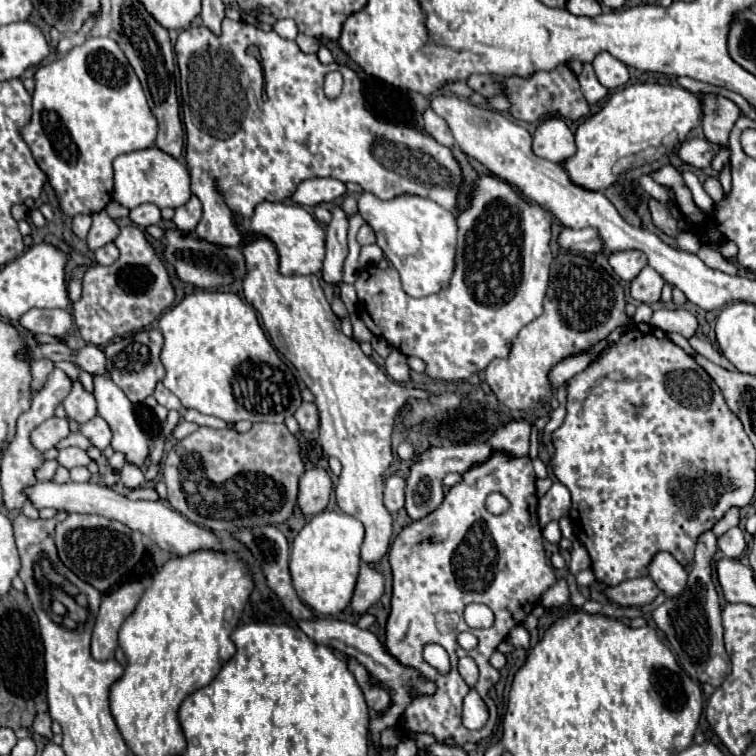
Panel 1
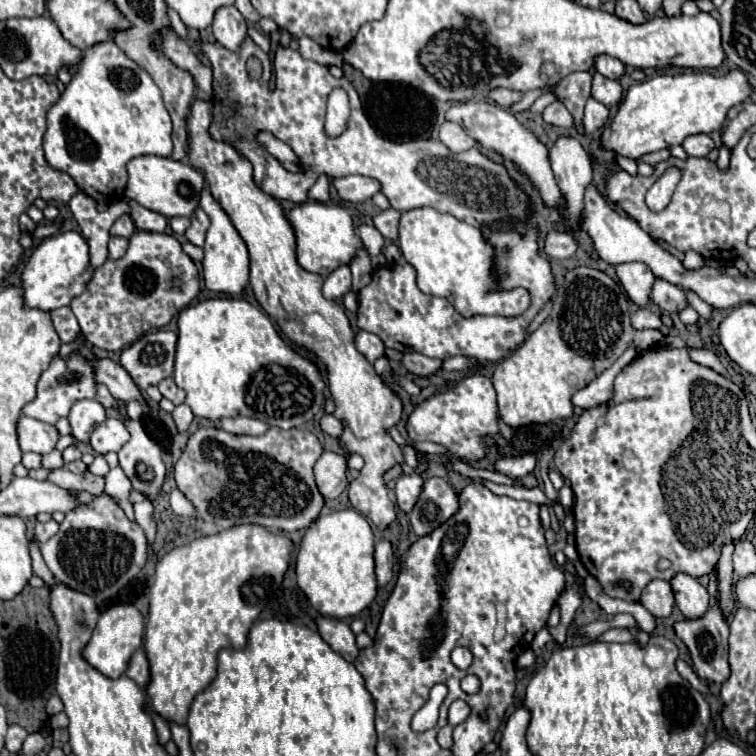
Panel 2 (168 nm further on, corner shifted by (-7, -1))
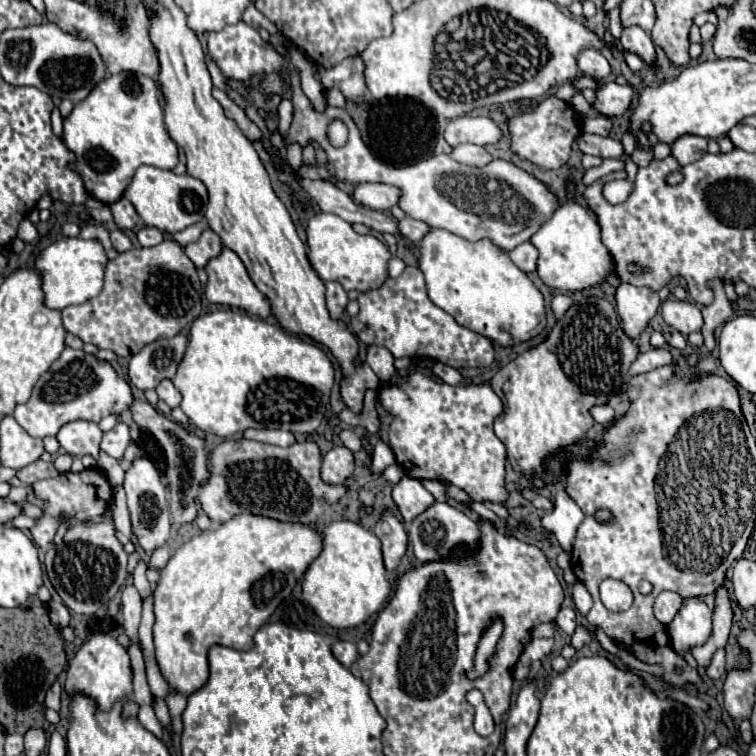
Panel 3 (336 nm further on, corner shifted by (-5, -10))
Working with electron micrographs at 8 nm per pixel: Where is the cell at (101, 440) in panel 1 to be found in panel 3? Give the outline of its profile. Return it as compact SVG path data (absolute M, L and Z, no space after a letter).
M116 423L114 429L104 433L102 443L100 443L100 451L104 451L106 455L110 455L114 459L120 459L124 455L124 451L126 451L128 441L130 441L128 427L124 423Z

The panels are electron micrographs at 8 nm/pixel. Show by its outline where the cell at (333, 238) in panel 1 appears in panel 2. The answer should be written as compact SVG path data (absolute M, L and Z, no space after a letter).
M340 266L338 270L334 270L324 280L322 292L330 300L340 300L346 292L350 292L350 268L348 266Z

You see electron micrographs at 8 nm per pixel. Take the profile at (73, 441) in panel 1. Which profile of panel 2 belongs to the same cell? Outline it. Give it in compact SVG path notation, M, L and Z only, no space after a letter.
M57 449L48 452L42 456L42 468L48 468L48 470L54 470L54 468L62 468L64 466L64 460L62 460L62 452L58 452Z

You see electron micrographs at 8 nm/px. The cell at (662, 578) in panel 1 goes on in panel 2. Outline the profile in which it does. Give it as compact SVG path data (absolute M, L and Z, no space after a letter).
M676 574L672 578L672 588L676 594L676 606L688 620L702 618L710 608L710 594L708 590L688 574Z

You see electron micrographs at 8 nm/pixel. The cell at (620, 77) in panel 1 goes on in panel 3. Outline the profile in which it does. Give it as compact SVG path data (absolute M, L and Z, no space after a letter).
M584 49L578 57L578 67L582 69L584 75L592 77L594 81L604 83L610 79L610 63L606 61L606 57L600 51Z

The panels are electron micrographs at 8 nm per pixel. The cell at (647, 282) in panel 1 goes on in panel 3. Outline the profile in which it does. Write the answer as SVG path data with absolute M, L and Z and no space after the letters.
M666 299L660 307L662 319L680 331L682 335L688 335L692 331L700 331L702 327L702 313L698 305L692 305L688 301L678 301L678 299Z

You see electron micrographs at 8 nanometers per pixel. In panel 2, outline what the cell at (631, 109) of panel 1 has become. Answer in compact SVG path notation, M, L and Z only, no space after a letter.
M728 70L726 74L712 74L712 72L684 72L676 76L662 74L662 76L642 80L628 88L626 98L620 102L616 118L606 126L602 134L602 144L620 156L638 160L642 154L656 152L668 146L678 146L690 134L700 134L700 132L710 134L720 130L728 110L740 102L746 102L752 96L752 92L754 88L742 70Z

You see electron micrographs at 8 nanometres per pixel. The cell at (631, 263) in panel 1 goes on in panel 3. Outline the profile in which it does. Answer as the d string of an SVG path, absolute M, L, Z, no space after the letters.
M620 283L616 289L616 311L622 319L626 335L638 339L642 329L650 323L660 307L660 297L650 287L634 287L630 283Z

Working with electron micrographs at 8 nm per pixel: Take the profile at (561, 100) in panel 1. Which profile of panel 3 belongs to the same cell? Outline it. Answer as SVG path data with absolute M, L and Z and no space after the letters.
M600 115L600 117L586 117L582 121L582 131L584 133L596 133L596 135L608 137L610 129L612 129L612 119L604 117L604 115Z

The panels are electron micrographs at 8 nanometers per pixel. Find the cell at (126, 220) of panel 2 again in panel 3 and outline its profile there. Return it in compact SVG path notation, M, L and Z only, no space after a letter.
M124 197L120 201L116 201L116 203L112 203L110 209L112 209L112 215L114 215L114 223L118 225L120 231L132 231L132 227L138 223L136 209Z

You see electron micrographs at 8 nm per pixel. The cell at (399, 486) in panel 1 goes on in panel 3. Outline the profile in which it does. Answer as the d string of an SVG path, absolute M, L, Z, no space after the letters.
M404 475L398 485L394 485L392 497L406 523L410 523L414 517L418 517L434 503L434 497L422 487L422 483L408 475Z

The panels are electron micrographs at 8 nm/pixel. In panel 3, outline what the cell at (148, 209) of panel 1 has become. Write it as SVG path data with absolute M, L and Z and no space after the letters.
M142 227L142 229L138 229L138 231L136 231L136 237L138 237L138 241L140 241L140 245L142 245L142 247L158 245L158 243L164 239L162 231L160 231L160 229L156 229L156 227Z

